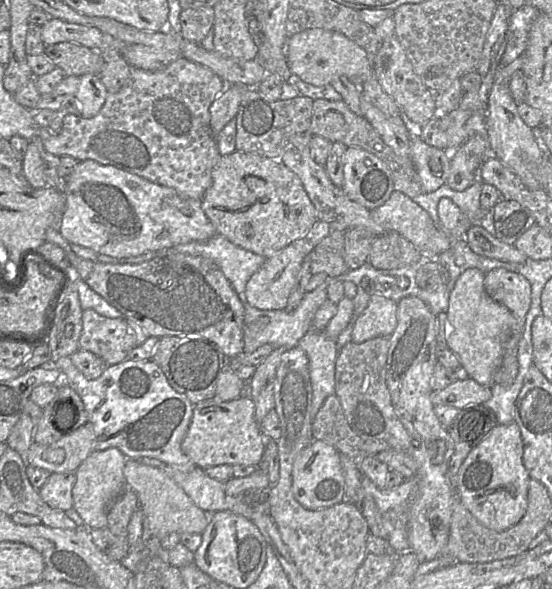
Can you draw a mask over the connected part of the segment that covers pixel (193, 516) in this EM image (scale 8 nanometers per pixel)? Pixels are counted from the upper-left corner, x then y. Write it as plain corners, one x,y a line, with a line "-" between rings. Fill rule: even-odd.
127,459
123,469
127,487
138,496
139,508
143,511
151,533
161,540
168,533
202,534
209,523
207,512
194,504
185,491
164,471

